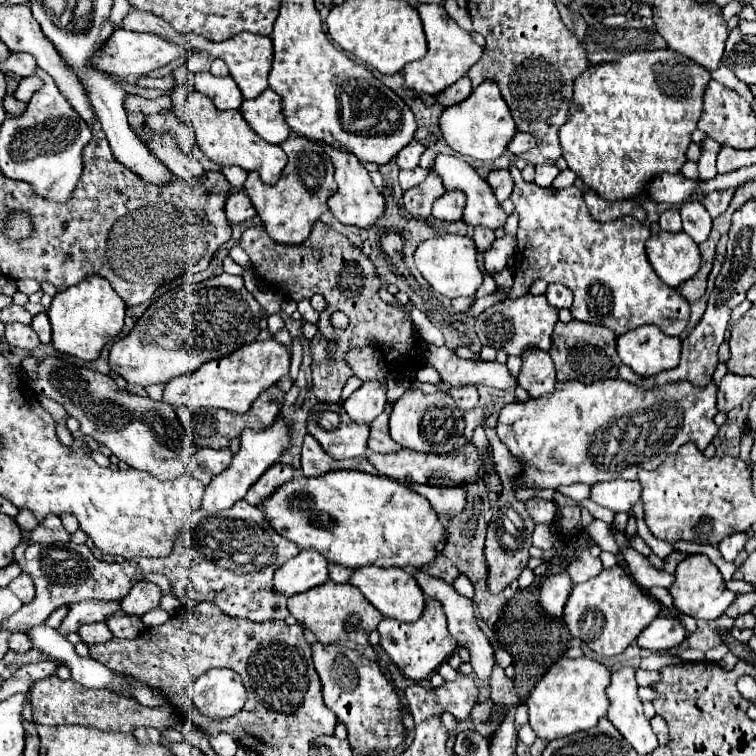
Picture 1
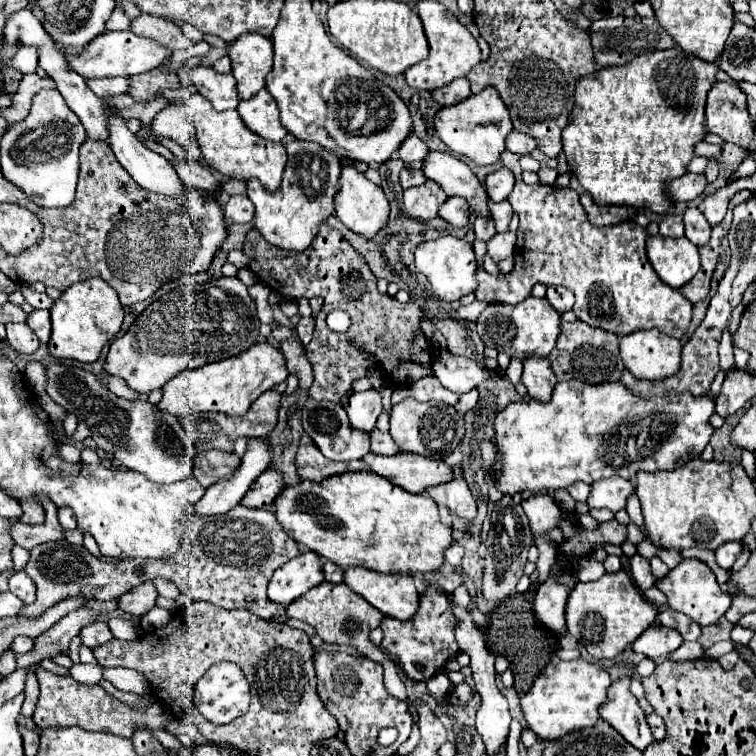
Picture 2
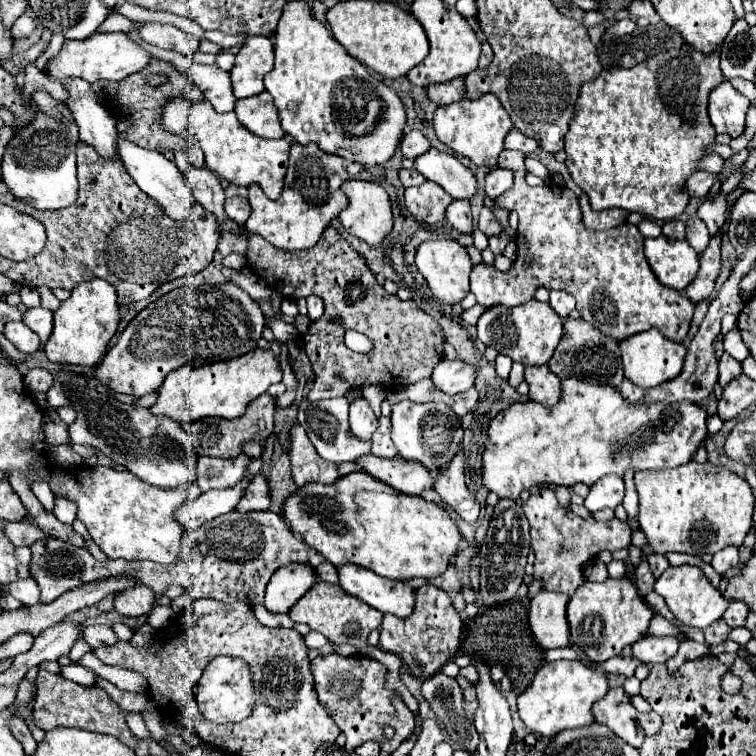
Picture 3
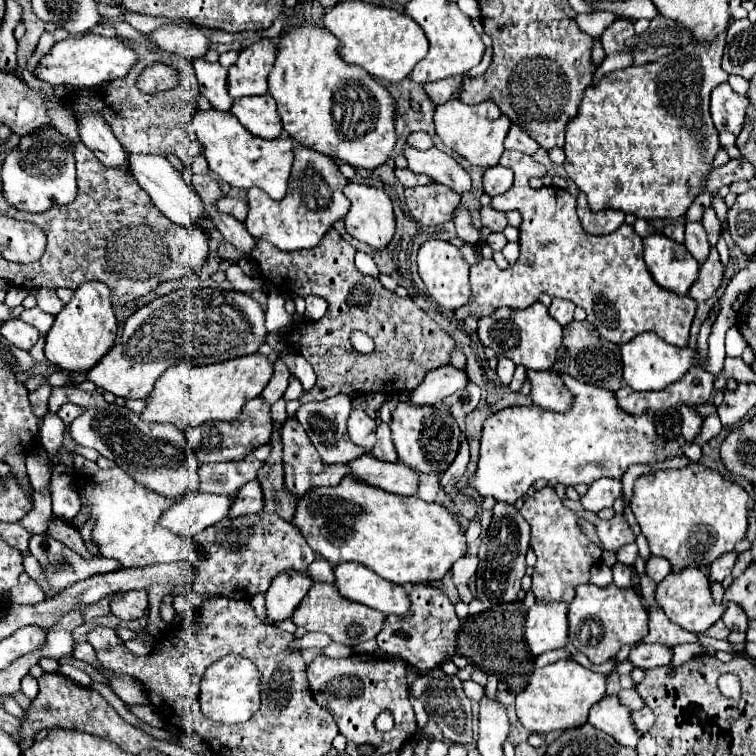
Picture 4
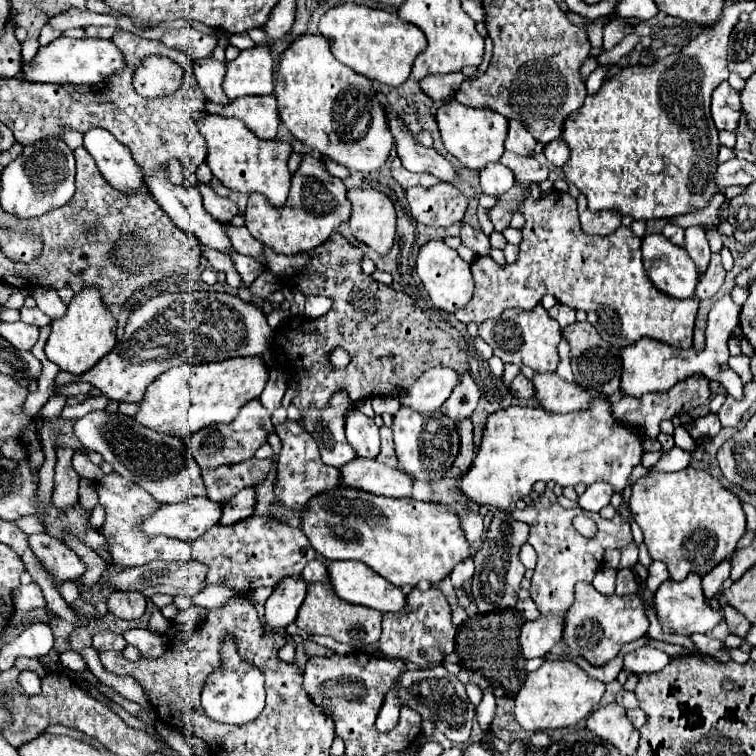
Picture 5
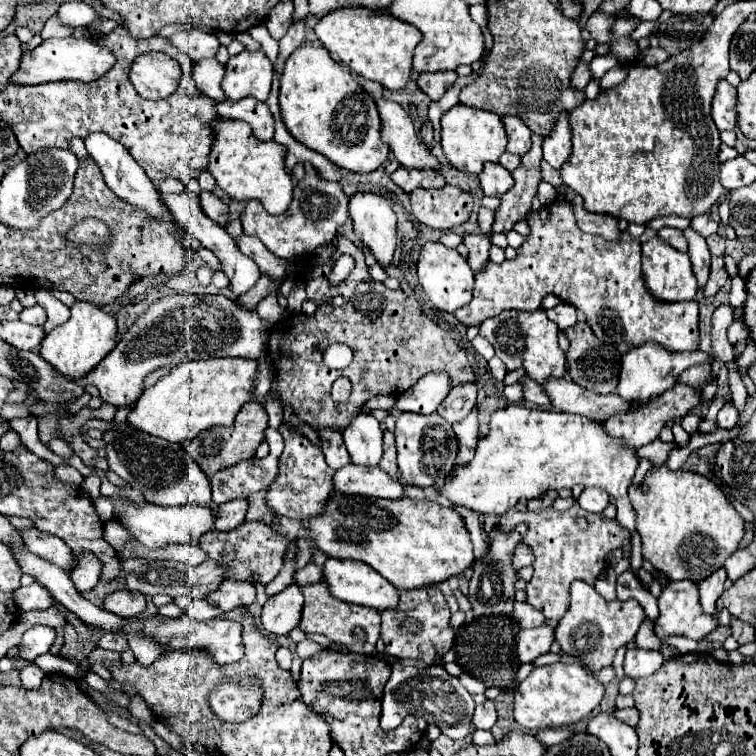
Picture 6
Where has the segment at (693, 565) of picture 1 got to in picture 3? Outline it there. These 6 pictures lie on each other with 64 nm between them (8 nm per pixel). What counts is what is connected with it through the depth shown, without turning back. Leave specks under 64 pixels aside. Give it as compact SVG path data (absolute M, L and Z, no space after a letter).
M682 564L682 566L676 566L676 568L668 568L654 584L654 590L664 596L666 600L666 606L672 610L672 614L684 622L684 624L690 624L690 626L696 626L696 628L706 628L710 626L712 622L720 620L722 614L726 612L730 600L726 600L722 596L722 592L718 592L718 588L712 586L712 582L706 578L706 574L702 572L702 568L698 566L690 566L690 564Z

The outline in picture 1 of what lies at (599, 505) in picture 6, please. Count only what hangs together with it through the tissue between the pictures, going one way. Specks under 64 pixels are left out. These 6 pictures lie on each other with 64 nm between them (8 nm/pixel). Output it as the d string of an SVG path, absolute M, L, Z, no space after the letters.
M612 480L612 482L602 482L602 484L594 484L590 498L612 510L612 512L632 512L632 506L640 500L640 492L642 486L638 484L638 480L634 482L626 482L626 480Z

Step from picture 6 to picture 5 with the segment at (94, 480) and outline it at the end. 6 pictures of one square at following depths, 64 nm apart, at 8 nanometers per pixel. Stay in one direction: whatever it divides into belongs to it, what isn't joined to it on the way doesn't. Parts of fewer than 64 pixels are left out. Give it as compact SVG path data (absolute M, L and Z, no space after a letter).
M81 480L79 483L79 503L87 512L91 512L98 504L98 496L93 482L92 480Z

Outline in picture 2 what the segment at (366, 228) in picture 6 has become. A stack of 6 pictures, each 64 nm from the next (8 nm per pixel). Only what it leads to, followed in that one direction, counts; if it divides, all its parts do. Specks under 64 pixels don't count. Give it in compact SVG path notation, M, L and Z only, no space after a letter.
M342 160L342 174L340 174L338 182L340 182L340 190L338 190L336 200L334 200L334 210L336 210L338 220L346 228L350 228L352 232L358 232L358 234L362 234L366 238L372 238L388 222L390 206L388 206L388 200L386 200L382 188L372 184L362 172L358 172L352 160L348 160L348 162Z

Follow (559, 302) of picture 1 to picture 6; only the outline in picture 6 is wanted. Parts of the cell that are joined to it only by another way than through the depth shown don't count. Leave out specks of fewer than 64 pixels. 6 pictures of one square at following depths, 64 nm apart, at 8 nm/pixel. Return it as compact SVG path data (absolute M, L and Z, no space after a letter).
M560 302L554 308L550 308L546 314L548 314L550 320L554 320L558 324L560 330L566 330L576 322L576 310L570 304L564 304L564 302Z

